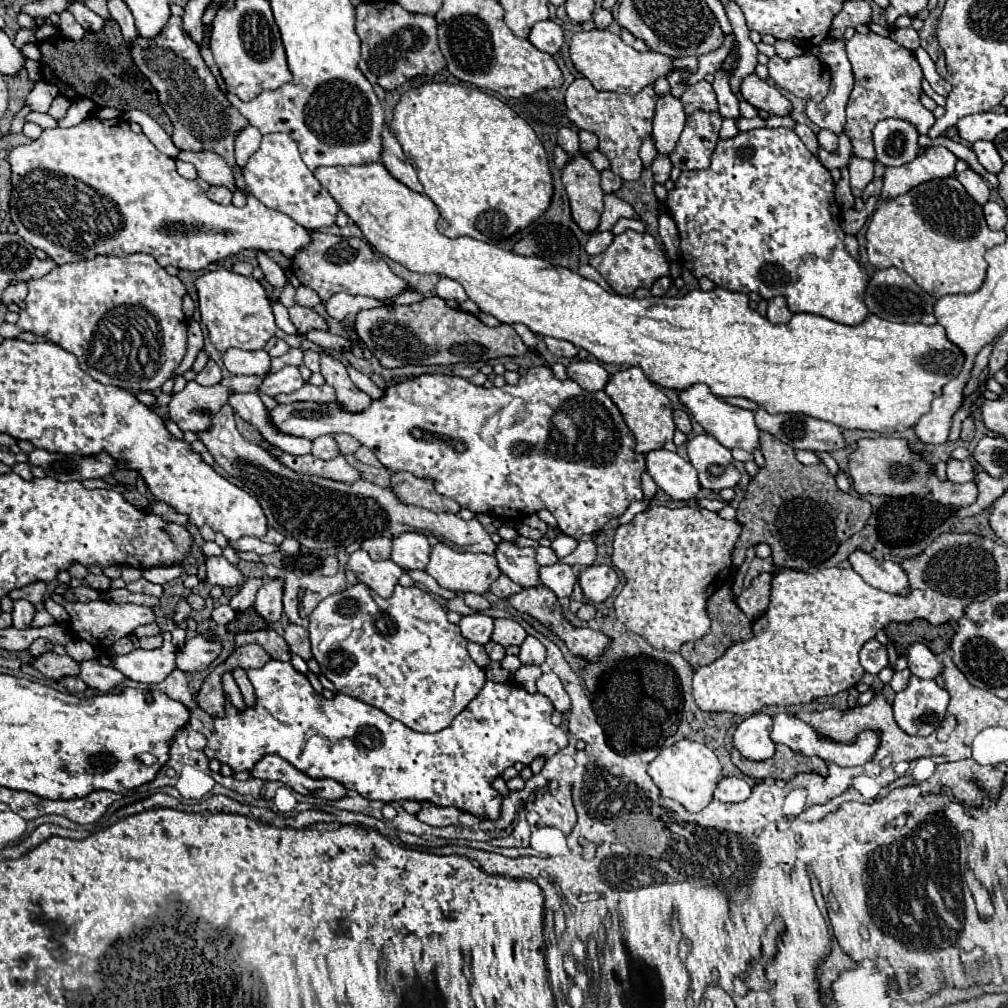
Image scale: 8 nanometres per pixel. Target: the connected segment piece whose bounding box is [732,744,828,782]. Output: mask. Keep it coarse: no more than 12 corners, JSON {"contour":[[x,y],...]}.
{"contour":[[782,744],[764,762],[748,762],[734,748],[732,762],[758,780],[788,782],[802,772],[828,774],[822,758]]}

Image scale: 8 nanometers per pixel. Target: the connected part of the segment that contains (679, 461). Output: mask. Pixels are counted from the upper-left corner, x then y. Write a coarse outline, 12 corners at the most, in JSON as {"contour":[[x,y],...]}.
{"contour":[[670,450],[646,454],[646,470],[672,500],[698,494],[696,468]]}

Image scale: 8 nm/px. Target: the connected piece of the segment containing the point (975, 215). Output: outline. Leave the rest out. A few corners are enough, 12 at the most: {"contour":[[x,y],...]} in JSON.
{"contour":[[954,176],[880,202],[874,268],[926,294],[982,286],[1002,244]]}

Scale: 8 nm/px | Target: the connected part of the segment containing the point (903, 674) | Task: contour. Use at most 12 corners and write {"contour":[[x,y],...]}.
{"contour":[[896,672],[890,682],[894,692],[904,690],[908,686],[910,672]]}

